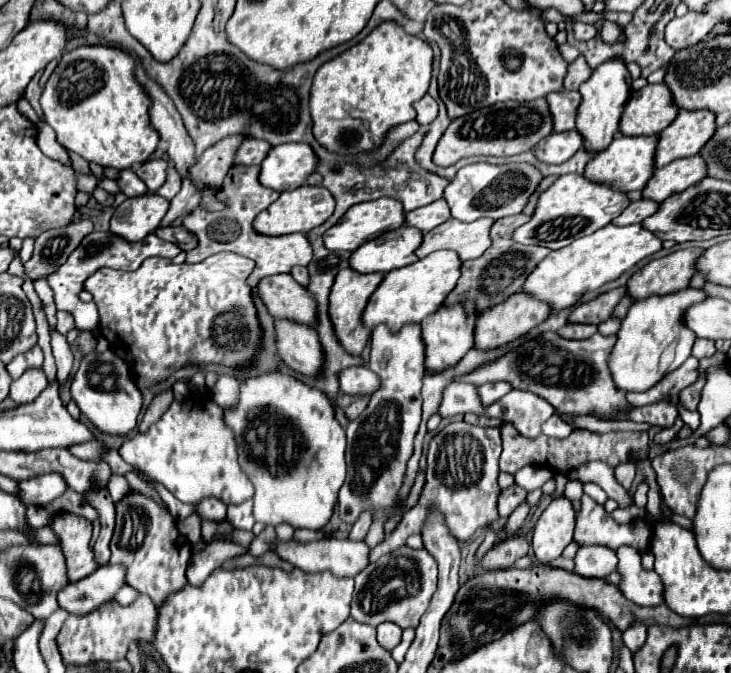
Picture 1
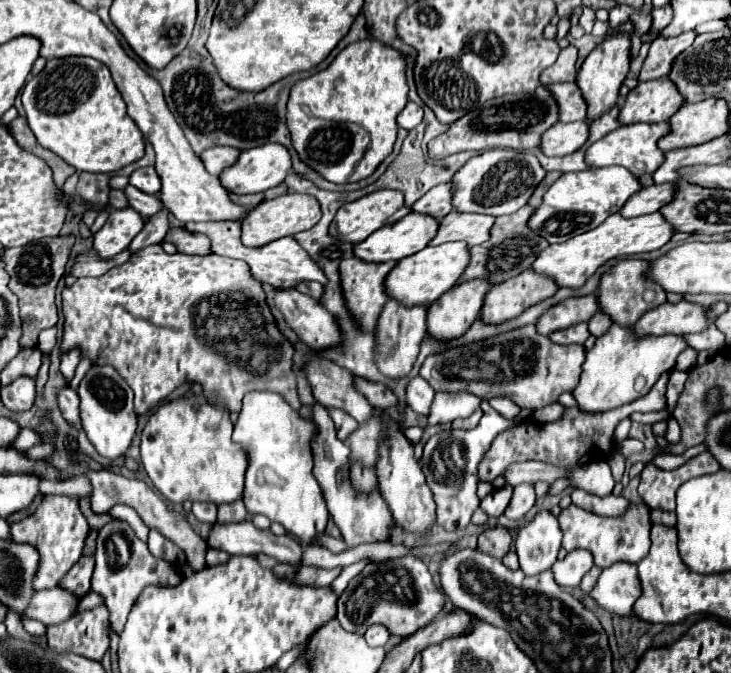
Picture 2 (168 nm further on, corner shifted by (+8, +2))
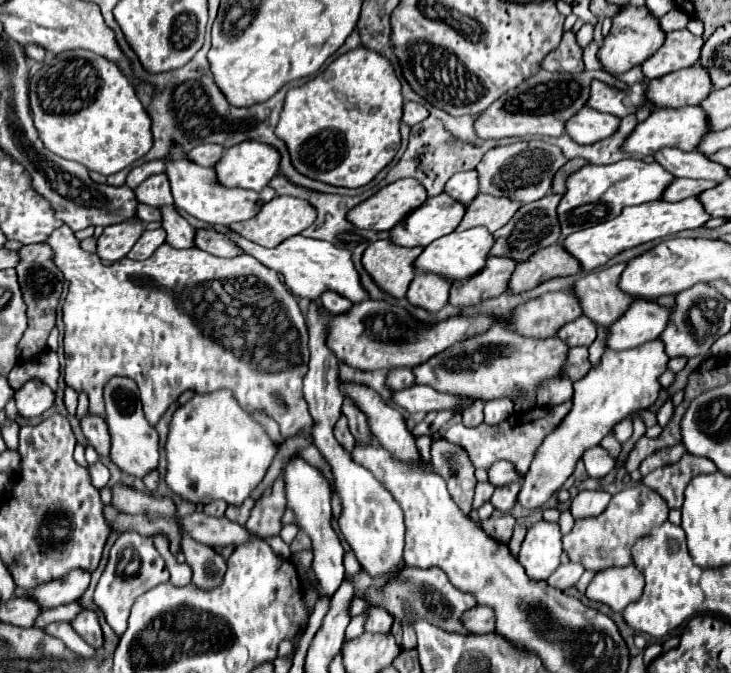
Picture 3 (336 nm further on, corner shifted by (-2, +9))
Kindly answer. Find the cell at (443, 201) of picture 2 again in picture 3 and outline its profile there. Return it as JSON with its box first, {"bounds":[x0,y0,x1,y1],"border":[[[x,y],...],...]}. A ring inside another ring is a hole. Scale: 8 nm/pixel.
{"bounds":[444,170,478,204],"border":[[[476,170],[454,174],[454,176],[446,182],[444,192],[446,192],[450,198],[454,198],[456,202],[460,202],[460,204],[472,202],[472,200],[476,198],[476,194],[478,194],[478,174],[476,174]]]}

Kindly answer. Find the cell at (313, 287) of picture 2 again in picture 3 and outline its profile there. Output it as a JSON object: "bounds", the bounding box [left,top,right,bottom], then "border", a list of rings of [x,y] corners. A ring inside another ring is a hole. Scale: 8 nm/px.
{"bounds":[320,292,352,314],"border":[[[324,292],[324,294],[320,296],[320,302],[324,304],[326,310],[330,310],[330,312],[334,312],[334,314],[342,314],[342,312],[346,312],[346,310],[352,306],[350,300],[346,300],[344,296],[338,296],[336,292]]]}

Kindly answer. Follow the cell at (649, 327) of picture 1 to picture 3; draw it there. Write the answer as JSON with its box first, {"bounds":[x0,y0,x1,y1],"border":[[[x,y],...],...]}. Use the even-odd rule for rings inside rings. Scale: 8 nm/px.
{"bounds":[518,340,668,510],"border":[[[652,340],[650,344],[642,344],[638,348],[630,348],[626,352],[610,352],[604,350],[600,362],[590,368],[590,372],[574,382],[574,406],[570,414],[560,422],[560,426],[548,434],[542,446],[532,460],[530,470],[524,476],[522,490],[518,494],[520,506],[534,510],[540,508],[550,496],[566,482],[572,474],[576,460],[592,446],[598,446],[600,440],[610,434],[612,426],[618,424],[622,418],[630,416],[634,410],[648,408],[654,404],[660,392],[660,374],[668,370],[668,356],[662,348],[660,340]]]}

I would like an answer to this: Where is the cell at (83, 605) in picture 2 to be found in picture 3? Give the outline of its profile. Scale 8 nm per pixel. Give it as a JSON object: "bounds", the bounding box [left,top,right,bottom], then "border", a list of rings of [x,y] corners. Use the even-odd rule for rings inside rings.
{"bounds":[36,602,82,628],"border":[[[74,602],[74,604],[62,604],[62,608],[50,608],[50,612],[44,612],[44,614],[36,620],[36,626],[38,626],[38,628],[44,628],[46,624],[56,622],[56,620],[70,622],[74,616],[78,616],[80,610],[82,610],[80,602]]]}

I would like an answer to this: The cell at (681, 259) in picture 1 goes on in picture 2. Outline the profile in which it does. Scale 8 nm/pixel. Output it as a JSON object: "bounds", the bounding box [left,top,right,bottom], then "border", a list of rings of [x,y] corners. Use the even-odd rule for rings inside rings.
{"bounds":[596,259,666,327],"border":[[[624,259],[624,261],[618,261],[610,271],[606,271],[600,277],[598,293],[596,293],[598,307],[602,313],[606,313],[612,319],[612,323],[618,323],[622,327],[630,327],[632,321],[636,321],[642,315],[642,311],[648,311],[652,307],[658,307],[660,303],[666,303],[666,293],[660,291],[660,287],[656,287],[656,283],[652,283],[644,275],[646,269],[648,269],[648,261]]]}

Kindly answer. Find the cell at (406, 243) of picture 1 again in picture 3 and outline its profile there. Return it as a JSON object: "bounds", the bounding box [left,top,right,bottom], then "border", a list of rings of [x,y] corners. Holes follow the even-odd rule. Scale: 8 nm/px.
{"bounds":[388,194,466,246],"border":[[[438,194],[428,198],[422,208],[414,210],[406,220],[396,224],[388,238],[398,246],[428,246],[430,242],[454,232],[460,224],[466,206],[454,202],[448,194]]]}

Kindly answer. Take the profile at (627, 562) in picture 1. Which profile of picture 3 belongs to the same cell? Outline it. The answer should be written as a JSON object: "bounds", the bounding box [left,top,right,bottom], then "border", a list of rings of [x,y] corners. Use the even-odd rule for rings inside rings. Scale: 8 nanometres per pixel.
{"bounds":[586,564,642,612],"border":[[[634,564],[626,568],[608,568],[594,576],[586,596],[608,604],[614,612],[622,612],[626,604],[632,604],[638,596],[642,596],[642,584],[642,572],[638,572]]]}

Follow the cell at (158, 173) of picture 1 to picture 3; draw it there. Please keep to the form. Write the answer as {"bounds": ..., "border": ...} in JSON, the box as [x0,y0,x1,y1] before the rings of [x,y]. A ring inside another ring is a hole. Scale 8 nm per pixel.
{"bounds":[136,174,172,208],"border":[[[154,174],[146,178],[136,190],[136,198],[144,204],[150,204],[154,208],[160,208],[164,204],[172,204],[172,194],[170,194],[170,184],[166,174]]]}

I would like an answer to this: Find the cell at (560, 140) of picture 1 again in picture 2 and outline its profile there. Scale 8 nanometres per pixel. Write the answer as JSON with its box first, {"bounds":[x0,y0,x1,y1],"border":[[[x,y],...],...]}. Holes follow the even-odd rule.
{"bounds":[542,121,588,157],"border":[[[588,121],[576,123],[554,123],[542,139],[542,151],[550,157],[562,157],[578,151],[588,141]]]}

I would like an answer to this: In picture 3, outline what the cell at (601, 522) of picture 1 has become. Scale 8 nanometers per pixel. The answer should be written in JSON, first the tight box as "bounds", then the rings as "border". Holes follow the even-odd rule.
{"bounds":[564,484,668,570],"border":[[[644,484],[626,488],[610,500],[608,508],[600,516],[590,516],[574,522],[574,528],[564,536],[564,552],[570,556],[572,562],[584,564],[588,570],[606,570],[612,566],[628,566],[632,564],[630,548],[634,540],[648,536],[654,526],[660,526],[668,520],[668,504],[662,500],[660,494],[650,490]]]}

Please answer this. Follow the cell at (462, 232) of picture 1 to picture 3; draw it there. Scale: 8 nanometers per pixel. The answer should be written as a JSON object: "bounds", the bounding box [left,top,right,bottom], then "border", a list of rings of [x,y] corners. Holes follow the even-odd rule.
{"bounds":[458,194,520,232],"border":[[[478,194],[468,206],[462,222],[458,224],[458,232],[474,228],[474,226],[486,226],[490,232],[496,232],[502,228],[514,212],[520,208],[518,202],[512,202],[508,198],[496,198],[488,194]]]}

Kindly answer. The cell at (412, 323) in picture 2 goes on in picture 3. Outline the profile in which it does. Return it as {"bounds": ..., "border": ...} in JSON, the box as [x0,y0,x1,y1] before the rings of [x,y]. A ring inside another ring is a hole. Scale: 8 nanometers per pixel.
{"bounds":[406,274,450,314],"border":[[[416,274],[416,278],[410,282],[406,298],[410,304],[424,308],[430,314],[436,314],[438,310],[442,310],[442,306],[448,304],[448,290],[450,282],[442,276]]]}

